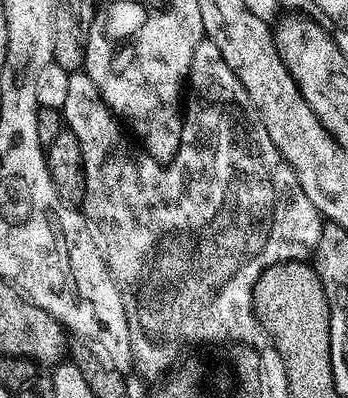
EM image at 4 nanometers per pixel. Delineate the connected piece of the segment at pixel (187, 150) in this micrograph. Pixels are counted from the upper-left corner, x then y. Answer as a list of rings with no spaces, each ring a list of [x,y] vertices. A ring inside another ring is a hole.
[[[207,38],[200,40],[198,46],[194,46],[194,56],[190,58],[186,81],[186,103],[182,108],[184,125],[180,135],[180,149],[171,162],[165,165],[154,162],[154,158],[145,156],[143,151],[129,139],[120,121],[112,115],[112,111],[100,99],[98,86],[94,86],[87,72],[73,71],[69,75],[69,80],[66,102],[62,109],[62,120],[67,131],[77,136],[78,146],[81,147],[81,162],[84,164],[85,176],[82,211],[84,219],[88,221],[88,228],[104,256],[106,266],[112,272],[112,281],[118,286],[122,306],[126,310],[132,368],[140,371],[148,380],[157,379],[156,381],[159,381],[173,367],[172,348],[184,348],[187,344],[216,346],[221,342],[255,345],[257,343],[255,340],[261,339],[262,329],[252,311],[252,287],[256,285],[259,276],[270,266],[287,260],[304,260],[307,252],[309,255],[313,251],[320,237],[322,217],[314,206],[314,202],[306,198],[306,190],[302,190],[292,167],[284,161],[282,154],[274,146],[274,142],[270,142],[270,134],[266,134],[266,126],[262,126],[260,115],[256,113],[256,108],[250,102],[242,82],[238,82],[234,70],[226,66],[226,58],[222,58],[218,46],[214,46],[214,42]]]

